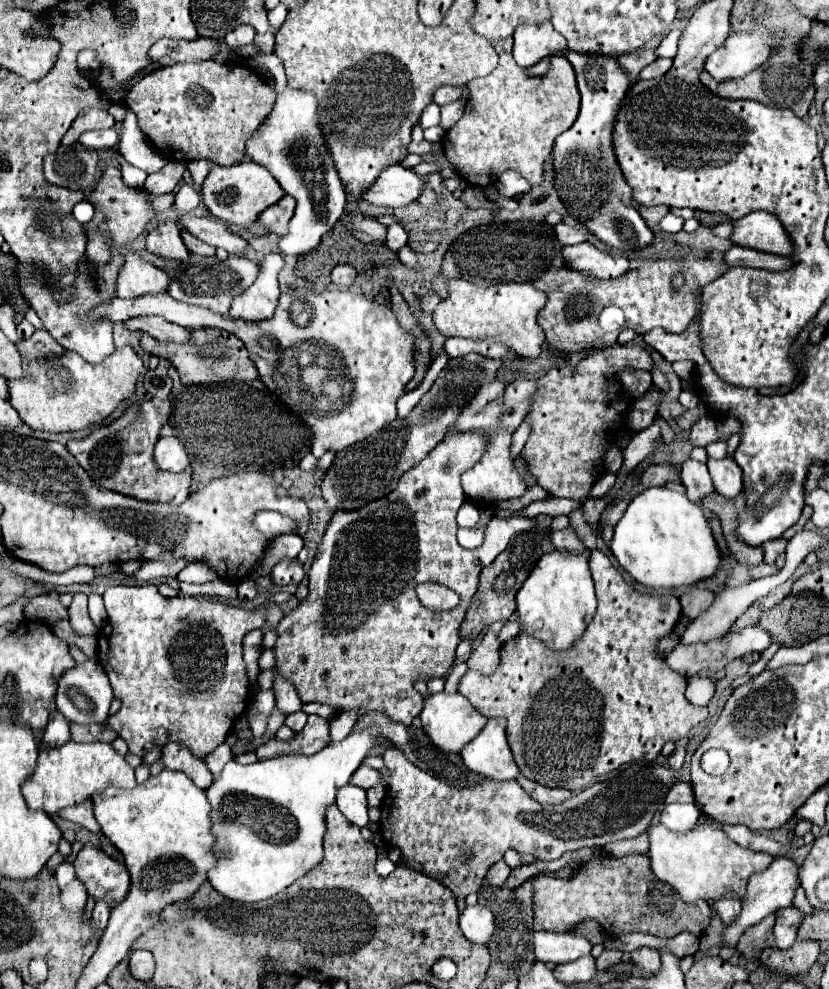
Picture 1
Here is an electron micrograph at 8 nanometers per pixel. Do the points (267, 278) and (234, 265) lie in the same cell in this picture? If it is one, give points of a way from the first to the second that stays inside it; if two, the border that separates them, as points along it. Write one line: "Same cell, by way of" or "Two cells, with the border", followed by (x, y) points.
Two cells, with the border (228, 313), (234, 297), (241, 295), (241, 292), (244, 292), (251, 284), (254, 284), (258, 274), (258, 263)

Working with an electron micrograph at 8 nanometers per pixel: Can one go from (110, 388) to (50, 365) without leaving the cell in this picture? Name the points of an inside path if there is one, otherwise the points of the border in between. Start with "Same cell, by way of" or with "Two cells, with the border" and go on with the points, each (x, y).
Same cell, by way of (88, 386)

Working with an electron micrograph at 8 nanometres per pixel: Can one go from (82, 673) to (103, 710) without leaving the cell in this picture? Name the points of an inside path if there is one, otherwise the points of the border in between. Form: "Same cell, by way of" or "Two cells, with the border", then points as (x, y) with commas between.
Same cell, by way of (92, 692)

